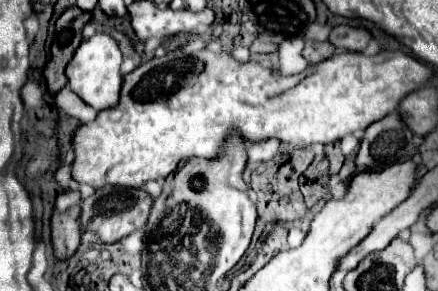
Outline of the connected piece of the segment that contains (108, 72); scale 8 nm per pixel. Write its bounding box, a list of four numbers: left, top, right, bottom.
[66,33,122,111]

